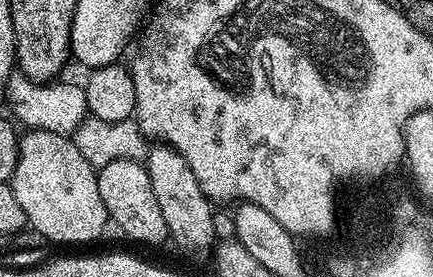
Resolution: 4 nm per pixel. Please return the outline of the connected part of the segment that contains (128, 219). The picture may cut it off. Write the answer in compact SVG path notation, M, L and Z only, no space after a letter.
M112 160L112 164L97 167L97 171L106 217L122 229L124 237L146 246L158 246L170 238L168 224L164 224L164 212L160 212L156 192L152 192L152 180L148 180L148 172L141 161Z

